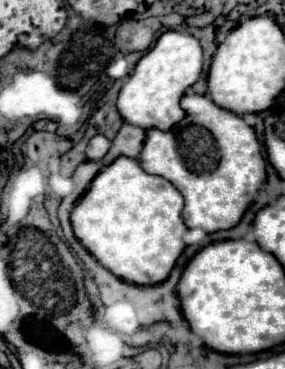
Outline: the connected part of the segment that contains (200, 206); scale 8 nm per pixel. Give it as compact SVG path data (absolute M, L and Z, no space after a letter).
M187 93L181 99L181 107L187 117L171 131L147 131L139 163L147 173L171 181L181 191L185 197L183 221L189 229L199 227L205 233L233 229L267 185L267 169L257 133L239 115L217 107L205 95Z

